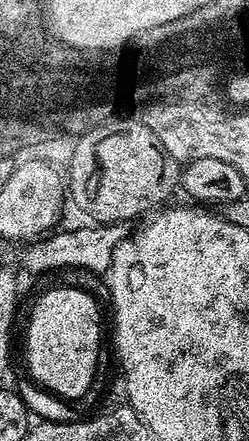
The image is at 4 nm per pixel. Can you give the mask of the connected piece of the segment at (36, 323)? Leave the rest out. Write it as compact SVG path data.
M48 287L43 291L28 317L28 338L24 341L28 369L50 392L60 397L84 397L100 361L101 306L79 287Z

